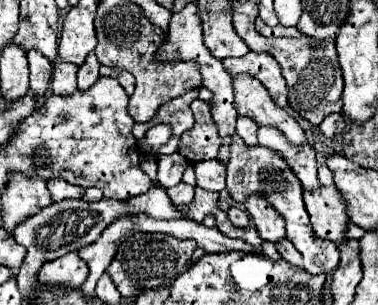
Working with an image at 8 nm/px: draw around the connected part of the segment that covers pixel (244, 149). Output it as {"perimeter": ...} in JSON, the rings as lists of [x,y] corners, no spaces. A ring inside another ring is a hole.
{"perimeter":[[[235,135],[235,143],[231,143],[231,157],[227,165],[227,189],[235,203],[245,203],[251,195],[265,197],[271,207],[285,219],[287,239],[293,241],[295,249],[303,255],[305,271],[309,275],[331,273],[335,265],[339,265],[339,249],[331,245],[331,241],[319,241],[311,231],[311,223],[307,217],[307,209],[303,205],[303,187],[295,177],[293,169],[283,161],[283,157],[269,147],[249,147],[241,137]]]}

